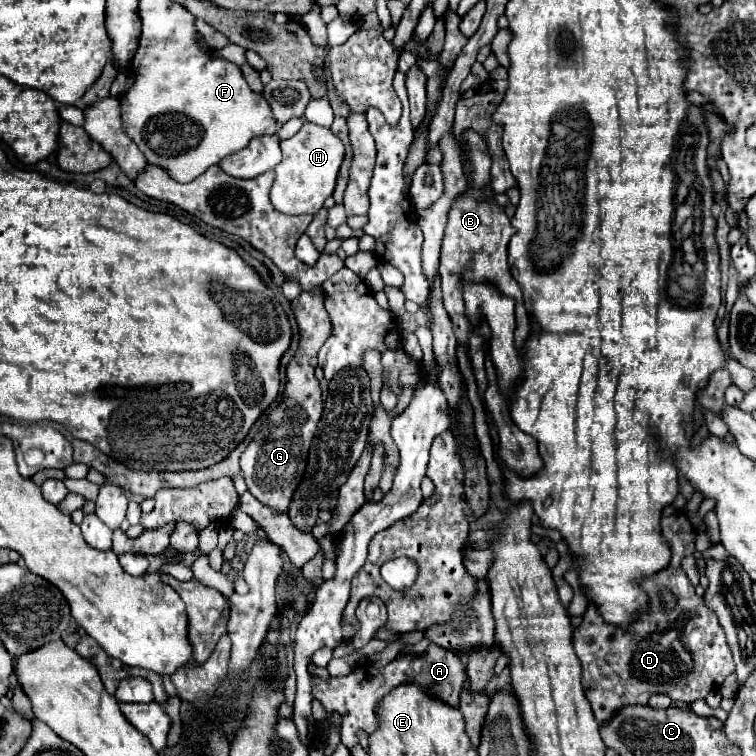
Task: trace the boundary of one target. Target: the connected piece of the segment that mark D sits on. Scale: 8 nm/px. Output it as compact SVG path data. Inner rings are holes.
M669 513L661 519L661 533L671 547L671 563L657 571L655 575L641 579L639 585L647 593L649 609L639 611L627 627L611 625L603 619L599 609L589 601L583 615L581 627L573 633L573 647L583 667L583 689L593 707L597 723L605 723L613 713L623 705L645 705L651 695L665 693L673 701L691 703L695 699L705 699L709 691L717 689L727 675L733 673L733 657L725 641L725 633L717 623L717 617L711 609L703 607L703 599L695 593L687 573L681 567L681 555L695 553L697 531L683 513ZM665 587L673 591L679 599L673 611L661 611L659 607L659 589ZM699 625L705 625L699 629ZM611 649L619 651L619 661L612 662Z

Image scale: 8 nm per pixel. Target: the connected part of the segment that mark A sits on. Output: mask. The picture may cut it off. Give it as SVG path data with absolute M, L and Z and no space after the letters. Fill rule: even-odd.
M435 643L429 645L429 649L421 655L415 653L399 653L391 663L385 667L373 669L373 665L363 665L355 667L347 677L335 677L329 681L323 681L319 677L313 679L313 697L323 703L327 713L341 713L341 743L351 751L355 745L359 745L357 731L365 731L367 737L379 727L381 719L375 711L375 705L395 687L405 685L405 683L415 683L419 685L429 697L435 697L443 703L447 703L453 709L459 709L459 697L461 697L461 687L467 681L467 665L463 663L461 657L455 655L455 651L443 649Z

